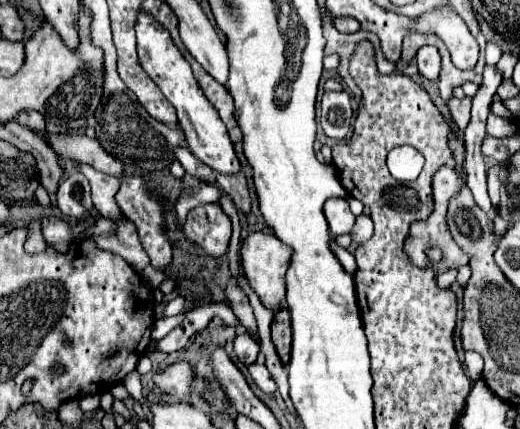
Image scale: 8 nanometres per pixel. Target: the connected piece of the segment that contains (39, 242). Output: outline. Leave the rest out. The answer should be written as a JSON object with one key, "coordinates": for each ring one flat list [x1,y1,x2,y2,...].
{"coordinates":[[30,223,28,225,28,231,32,231,32,235,28,235,28,241,26,241,24,249,28,253,42,251,44,249,44,237,42,237,42,231,40,231,40,223]]}

